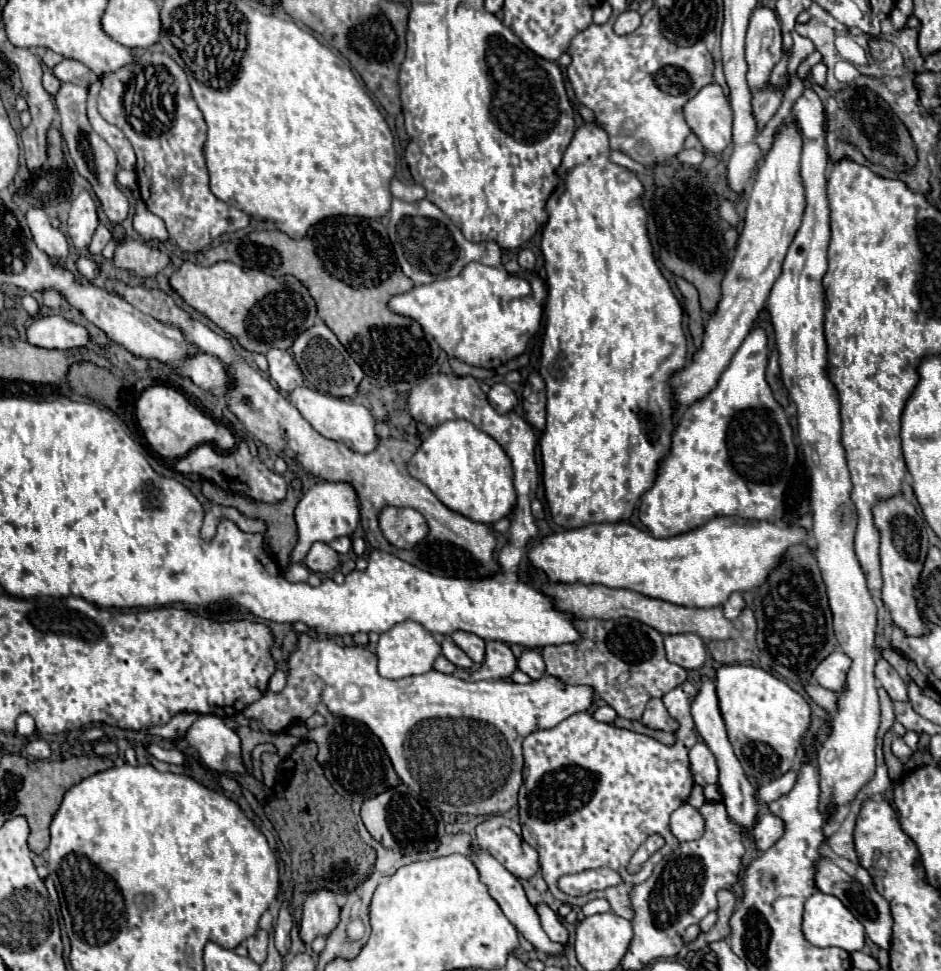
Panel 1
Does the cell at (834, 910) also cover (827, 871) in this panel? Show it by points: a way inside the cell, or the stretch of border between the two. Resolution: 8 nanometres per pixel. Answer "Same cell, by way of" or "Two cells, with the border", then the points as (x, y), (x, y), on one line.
Two cells, with the border (817, 890), (838, 897), (863, 925), (867, 938)

